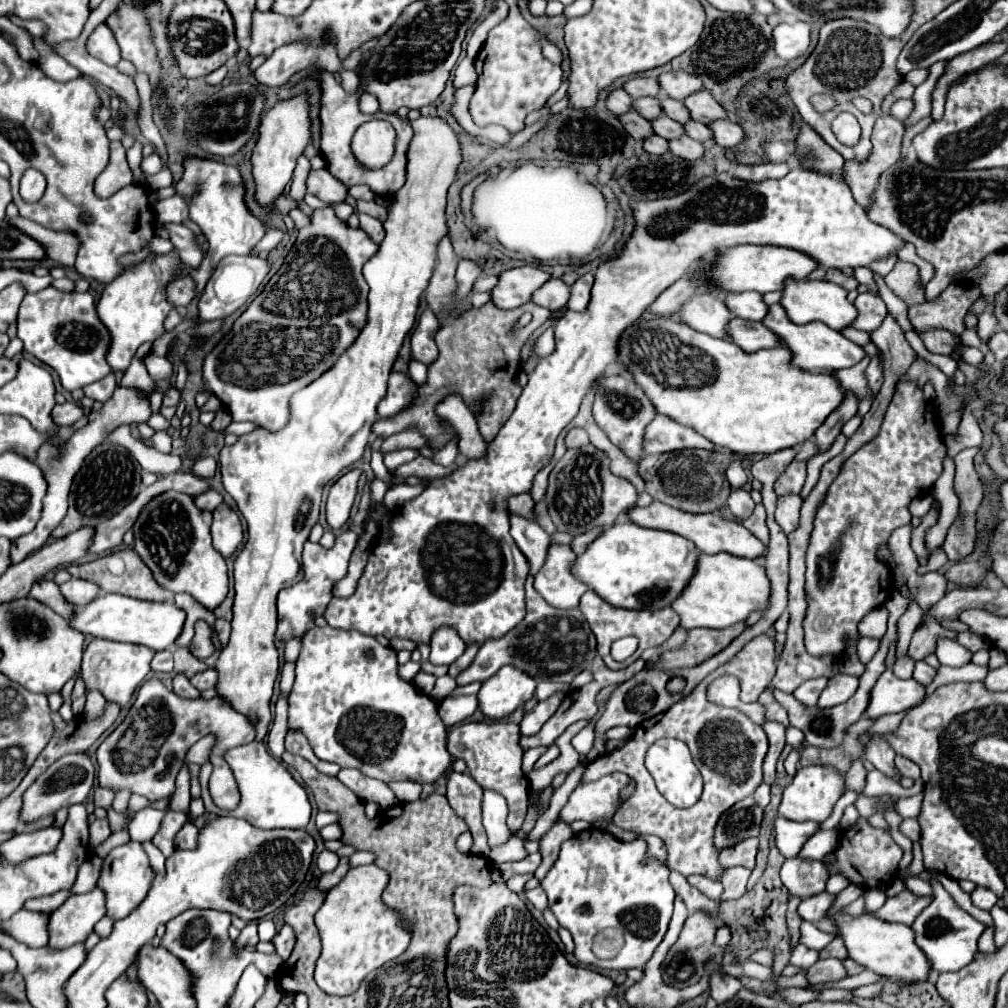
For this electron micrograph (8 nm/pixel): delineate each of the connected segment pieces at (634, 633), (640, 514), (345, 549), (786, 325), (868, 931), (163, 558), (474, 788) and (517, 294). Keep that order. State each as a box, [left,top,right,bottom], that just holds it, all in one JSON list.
[[579,589,679,669],[627,503,767,559],[277,529,357,641],[763,303,865,371],[829,885,931,985],[133,491,227,611],[447,771,490,857],[491,265,551,309]]

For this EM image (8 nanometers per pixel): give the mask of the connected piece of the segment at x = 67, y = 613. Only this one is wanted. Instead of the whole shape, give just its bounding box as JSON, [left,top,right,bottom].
[31,579,75,619]

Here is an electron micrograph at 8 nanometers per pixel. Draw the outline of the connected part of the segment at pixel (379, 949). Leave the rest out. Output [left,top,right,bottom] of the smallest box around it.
[315,864,411,995]

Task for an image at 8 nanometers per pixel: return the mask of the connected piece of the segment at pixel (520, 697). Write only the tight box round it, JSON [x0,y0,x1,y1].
[477,667,537,719]

